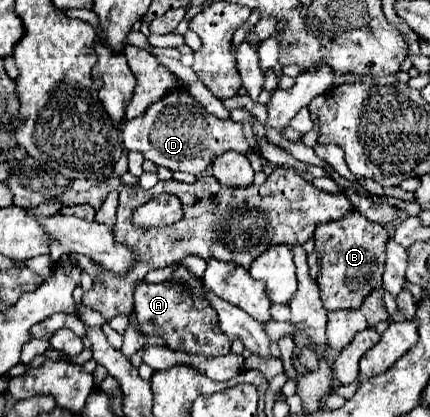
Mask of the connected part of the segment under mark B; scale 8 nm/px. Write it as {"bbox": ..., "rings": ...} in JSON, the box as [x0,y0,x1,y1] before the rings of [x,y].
{"bbox":[314,212,388,312],"rings":[[[360,212],[348,214],[340,222],[328,222],[318,226],[314,234],[320,272],[318,272],[318,286],[324,308],[328,312],[334,310],[352,310],[360,308],[364,298],[382,286],[382,272],[384,272],[384,246],[388,242],[388,232],[382,224],[370,222]]]}

